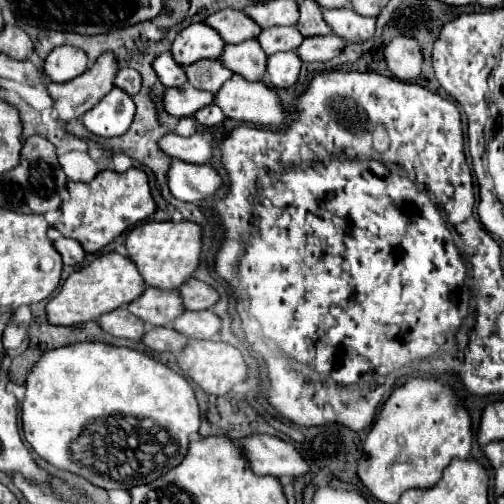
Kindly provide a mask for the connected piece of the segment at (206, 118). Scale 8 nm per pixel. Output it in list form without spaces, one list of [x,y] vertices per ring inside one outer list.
[[[208,105],[208,107],[198,109],[198,111],[194,113],[194,119],[196,119],[200,125],[204,125],[204,127],[214,127],[214,125],[218,125],[220,121],[224,121],[226,117],[224,117],[224,113],[222,113],[220,107]]]

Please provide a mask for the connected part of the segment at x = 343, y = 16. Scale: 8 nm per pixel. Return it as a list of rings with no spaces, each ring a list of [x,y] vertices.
[[[350,7],[342,9],[322,9],[324,21],[328,21],[334,35],[342,37],[346,43],[364,43],[374,35],[374,17],[362,17]]]

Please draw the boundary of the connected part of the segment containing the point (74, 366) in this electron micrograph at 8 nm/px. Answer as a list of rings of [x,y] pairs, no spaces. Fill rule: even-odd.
[[[76,343],[76,345],[66,345],[66,347],[58,347],[52,351],[46,351],[32,367],[32,371],[26,377],[26,395],[24,401],[20,405],[22,409],[22,429],[24,429],[24,437],[30,443],[30,447],[50,465],[54,465],[60,471],[68,471],[74,475],[80,475],[84,479],[88,479],[92,485],[102,487],[106,491],[110,489],[132,489],[136,485],[142,483],[150,483],[158,477],[162,477],[164,473],[168,473],[170,469],[174,469],[176,465],[180,465],[180,461],[186,457],[188,451],[188,437],[192,431],[198,431],[200,427],[200,411],[198,411],[198,403],[194,397],[194,391],[190,387],[190,383],[174,373],[172,369],[168,369],[166,365],[162,365],[160,361],[128,349],[128,347],[114,347],[114,345],[106,345],[106,343]]]

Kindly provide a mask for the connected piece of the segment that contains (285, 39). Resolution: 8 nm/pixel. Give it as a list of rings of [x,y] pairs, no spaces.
[[[272,27],[262,29],[262,33],[256,37],[260,41],[260,47],[266,55],[274,55],[280,51],[294,51],[304,41],[298,29],[294,27]]]

